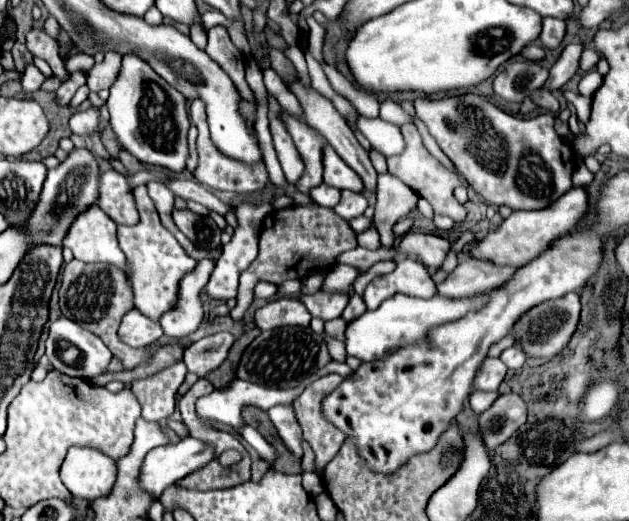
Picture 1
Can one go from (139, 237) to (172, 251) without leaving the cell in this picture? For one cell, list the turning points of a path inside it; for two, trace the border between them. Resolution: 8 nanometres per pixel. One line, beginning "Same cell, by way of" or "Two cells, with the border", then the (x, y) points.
Same cell, by way of (162, 239)

